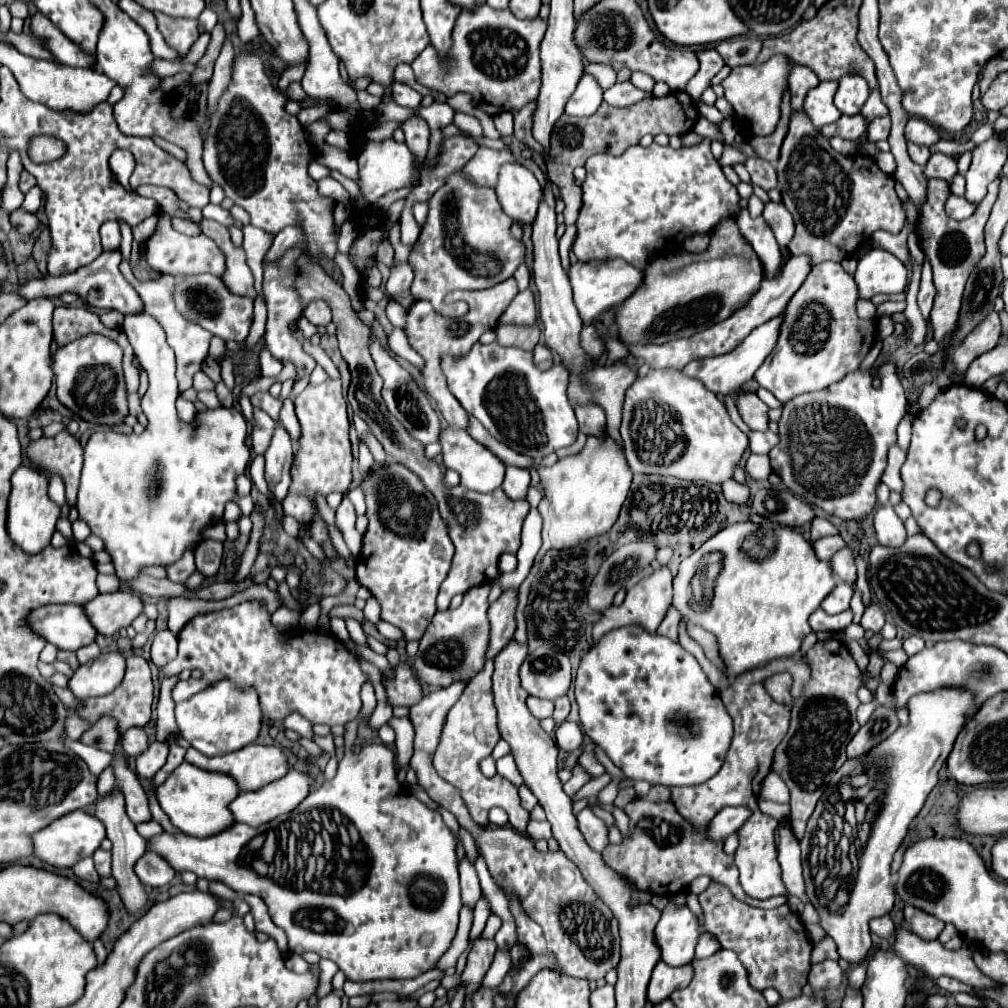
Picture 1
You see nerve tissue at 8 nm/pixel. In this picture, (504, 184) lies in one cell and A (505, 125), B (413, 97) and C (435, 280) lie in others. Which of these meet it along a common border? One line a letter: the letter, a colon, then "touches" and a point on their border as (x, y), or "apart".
A: apart
B: apart
C: touches (501, 206)

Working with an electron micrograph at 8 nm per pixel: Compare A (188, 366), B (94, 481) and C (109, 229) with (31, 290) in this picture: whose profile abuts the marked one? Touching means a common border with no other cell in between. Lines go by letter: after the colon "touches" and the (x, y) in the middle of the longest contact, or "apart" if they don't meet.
A: touches (130, 284)
B: touches (133, 312)
C: touches (111, 250)

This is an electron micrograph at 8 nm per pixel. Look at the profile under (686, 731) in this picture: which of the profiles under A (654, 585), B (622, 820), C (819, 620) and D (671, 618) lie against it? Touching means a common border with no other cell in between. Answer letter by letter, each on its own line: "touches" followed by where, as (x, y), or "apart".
A: touches (623, 626)
B: apart
C: apart
D: touches (666, 637)

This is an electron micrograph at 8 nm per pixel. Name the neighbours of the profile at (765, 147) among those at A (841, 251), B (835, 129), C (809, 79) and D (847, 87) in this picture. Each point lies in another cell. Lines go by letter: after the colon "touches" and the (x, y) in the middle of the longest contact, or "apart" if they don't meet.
A: touches (784, 137)
B: apart
C: touches (789, 101)
D: apart

